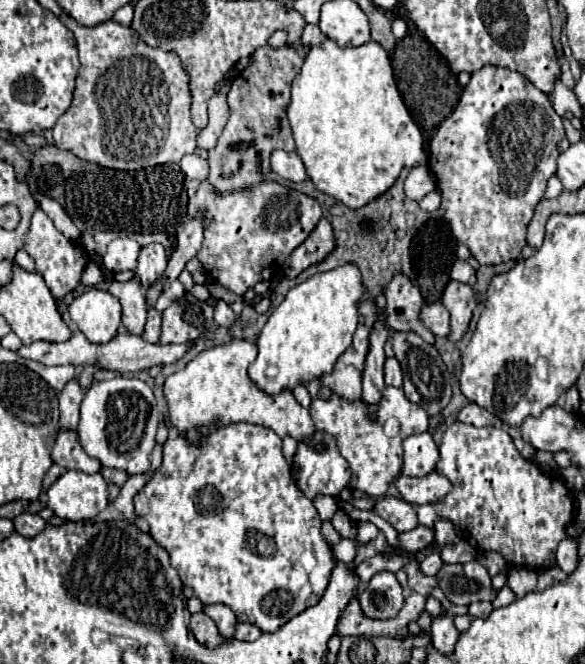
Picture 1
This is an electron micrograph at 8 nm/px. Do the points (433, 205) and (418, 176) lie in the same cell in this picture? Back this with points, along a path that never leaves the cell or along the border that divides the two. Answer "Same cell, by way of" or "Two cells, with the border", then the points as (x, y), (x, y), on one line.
Two cells, with the border (419, 202), (421, 201), (421, 199), (423, 199), (423, 197), (425, 197), (425, 195), (427, 195), (427, 193), (433, 192), (437, 188)

